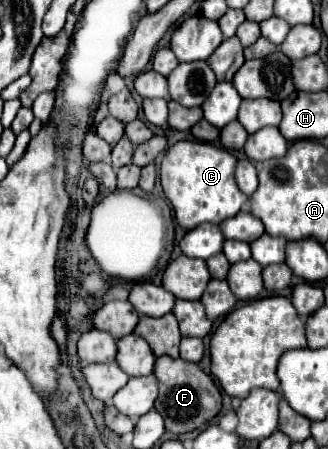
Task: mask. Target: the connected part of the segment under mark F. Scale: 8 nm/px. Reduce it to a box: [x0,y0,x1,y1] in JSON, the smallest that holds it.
[154,357,222,433]

